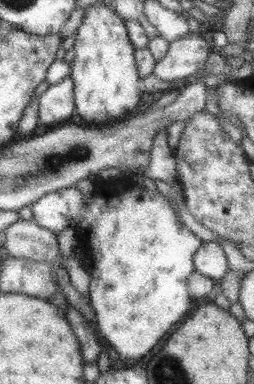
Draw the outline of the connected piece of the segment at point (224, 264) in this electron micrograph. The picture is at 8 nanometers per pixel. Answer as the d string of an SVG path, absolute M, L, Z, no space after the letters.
M216 241L203 242L193 257L195 272L221 282L228 270L228 261L221 244Z

